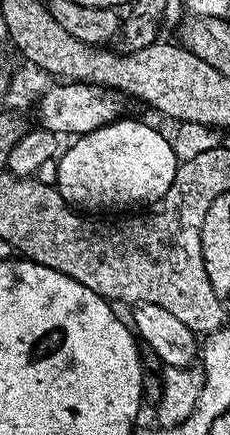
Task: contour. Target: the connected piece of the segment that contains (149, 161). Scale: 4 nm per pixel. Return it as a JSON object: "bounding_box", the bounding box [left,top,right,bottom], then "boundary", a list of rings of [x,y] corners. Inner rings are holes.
{"bounding_box":[55,120,179,213],"boundary":[[[125,120],[112,121],[110,125],[105,125],[102,129],[78,136],[74,140],[77,142],[67,151],[65,149],[62,152],[58,158],[58,181],[55,187],[63,195],[65,202],[89,213],[91,209],[109,211],[143,203],[152,205],[163,195],[167,195],[167,187],[171,187],[179,164],[172,140],[141,121]]]}

